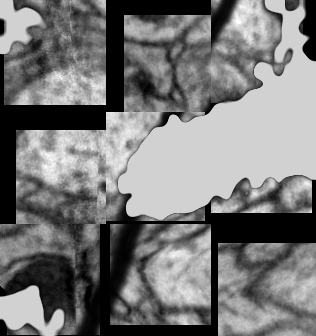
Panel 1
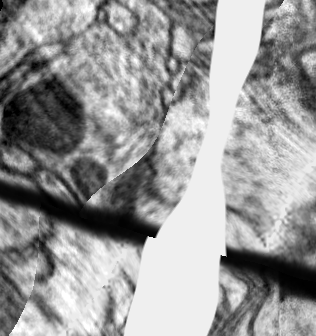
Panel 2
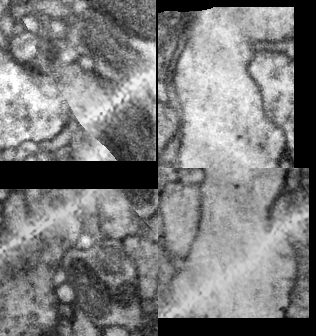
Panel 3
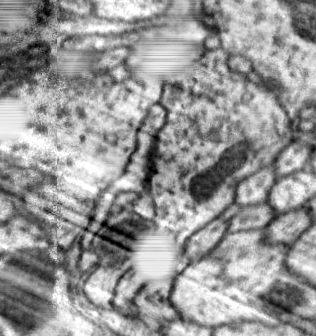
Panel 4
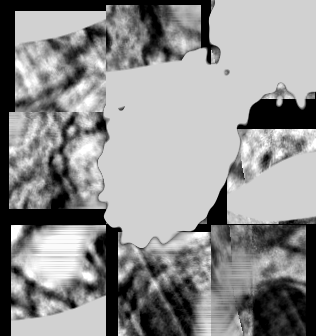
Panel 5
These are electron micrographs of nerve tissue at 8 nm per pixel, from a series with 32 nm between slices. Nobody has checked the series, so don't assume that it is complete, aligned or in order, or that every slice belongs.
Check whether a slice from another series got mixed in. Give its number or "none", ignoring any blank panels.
3

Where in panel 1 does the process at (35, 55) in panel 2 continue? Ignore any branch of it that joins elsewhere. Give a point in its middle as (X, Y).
(224, 49)

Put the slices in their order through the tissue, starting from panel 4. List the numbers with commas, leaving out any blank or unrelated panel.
4, 1, 5, 2

